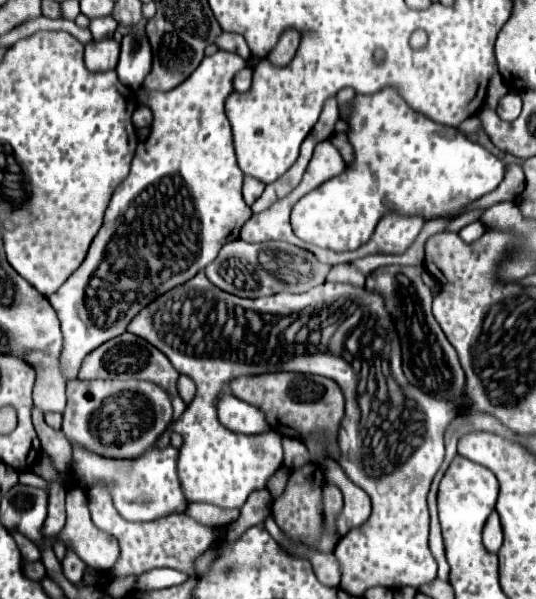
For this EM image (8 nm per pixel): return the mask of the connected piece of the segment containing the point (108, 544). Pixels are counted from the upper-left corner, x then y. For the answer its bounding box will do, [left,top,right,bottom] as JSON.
[58,489,118,571]

